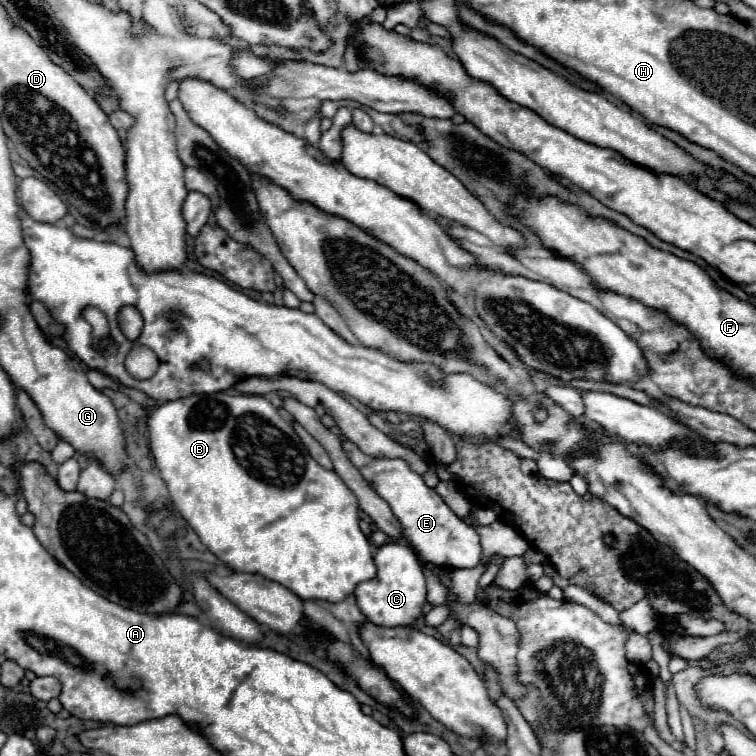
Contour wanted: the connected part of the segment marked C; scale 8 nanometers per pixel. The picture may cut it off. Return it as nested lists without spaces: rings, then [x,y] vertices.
[[[388,542],[376,550],[374,562],[378,568],[376,578],[358,584],[358,588],[354,592],[360,612],[372,624],[380,624],[386,628],[398,628],[398,626],[410,628],[410,626],[414,626],[416,620],[424,616],[422,608],[426,604],[426,580],[424,580],[422,564],[418,562],[416,554],[404,544]]]

